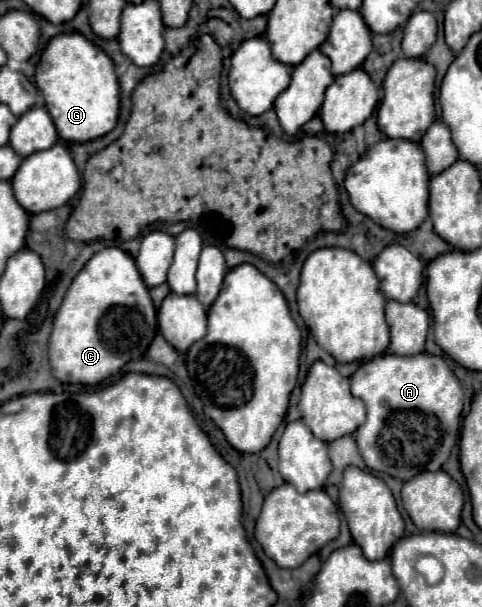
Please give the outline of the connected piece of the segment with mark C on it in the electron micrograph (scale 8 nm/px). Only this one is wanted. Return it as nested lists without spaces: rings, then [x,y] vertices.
[[[118,247],[98,251],[74,277],[54,317],[48,341],[52,375],[60,383],[98,385],[128,361],[144,357],[156,335],[156,309],[132,255]]]

